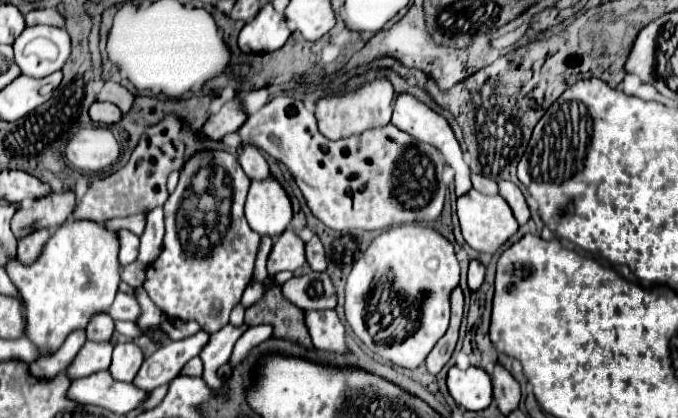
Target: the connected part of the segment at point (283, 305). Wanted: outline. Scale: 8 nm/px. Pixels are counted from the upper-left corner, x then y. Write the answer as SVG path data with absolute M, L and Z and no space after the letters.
M269 288L257 304L245 310L245 324L269 324L273 326L275 338L295 342L305 350L313 350L309 330L305 324L305 312L293 306L291 302L285 302L285 298L281 298L279 288Z

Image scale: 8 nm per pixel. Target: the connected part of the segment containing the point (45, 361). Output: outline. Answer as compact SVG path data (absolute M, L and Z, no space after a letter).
M77 330L73 334L69 334L69 338L65 340L65 344L51 356L45 358L37 358L35 362L31 362L31 374L37 378L53 378L55 374L59 374L61 370L65 370L75 354L81 350L81 346L85 344L85 330Z

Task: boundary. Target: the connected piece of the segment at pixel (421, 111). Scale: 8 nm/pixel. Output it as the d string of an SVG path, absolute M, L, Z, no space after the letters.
M401 94L401 96L397 96L397 102L395 102L395 110L393 110L393 118L391 118L391 122L393 122L393 126L397 126L399 130L407 132L407 134L413 136L415 140L419 140L419 142L427 142L427 144L435 146L435 148L443 154L445 164L451 166L451 168L455 170L455 194L457 194L457 196L463 196L463 194L467 194L467 192L473 188L473 186L471 186L471 180L469 180L469 166L467 166L465 160L463 160L461 146L459 146L459 142L455 140L453 130L449 128L447 120L445 120L443 116L435 114L431 108L427 108L423 102L415 100L413 96L409 96L409 94Z

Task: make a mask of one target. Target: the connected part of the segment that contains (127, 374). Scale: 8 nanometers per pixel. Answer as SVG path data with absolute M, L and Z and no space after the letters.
M125 342L115 346L111 366L107 368L109 374L119 382L131 382L143 362L141 350L133 342Z

